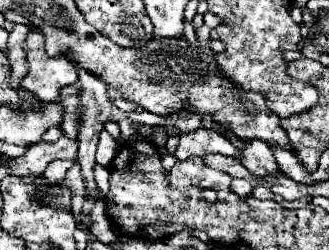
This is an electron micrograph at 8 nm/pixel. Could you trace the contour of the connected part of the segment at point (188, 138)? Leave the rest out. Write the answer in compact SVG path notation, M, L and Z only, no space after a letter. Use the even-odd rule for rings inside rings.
M196 129L196 131L184 131L178 133L178 145L176 147L176 157L178 159L188 159L192 155L206 155L206 153L220 153L220 155L232 155L238 157L238 149L224 137L218 135L212 129Z

